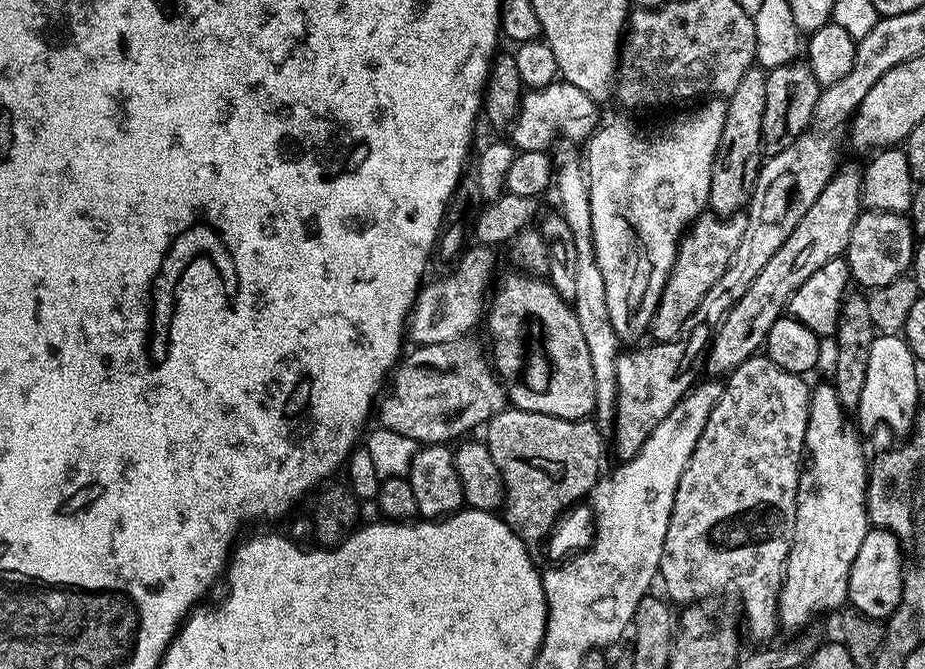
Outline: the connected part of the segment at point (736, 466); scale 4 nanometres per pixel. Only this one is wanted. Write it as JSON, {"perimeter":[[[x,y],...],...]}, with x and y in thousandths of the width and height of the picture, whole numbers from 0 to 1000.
{"perimeter":[[[818,529],[806,535],[790,556],[783,574],[781,595],[776,595],[776,607],[768,619],[763,631],[763,643],[759,643],[759,655],[755,655],[755,667],[750,667],[750,679],[746,679],[746,691],[742,703],[737,703],[737,714],[733,720],[733,732],[729,738],[729,756],[724,768],[724,786],[720,786],[720,810],[716,816],[716,840],[712,865],[718,867],[717,883],[723,898],[735,906],[748,906],[761,900],[764,891],[774,891],[777,885],[797,885],[800,903],[804,907],[804,927],[809,931],[809,945],[817,957],[830,957],[841,945],[843,919],[841,918],[841,894],[843,879],[848,873],[848,848],[854,828],[854,816],[858,804],[858,774],[861,773],[861,740],[865,719],[865,701],[869,686],[869,656],[874,641],[874,614],[878,599],[876,574],[868,561],[845,553],[845,547],[837,543],[828,529]]]}

